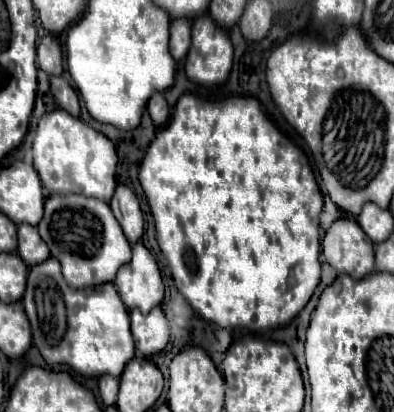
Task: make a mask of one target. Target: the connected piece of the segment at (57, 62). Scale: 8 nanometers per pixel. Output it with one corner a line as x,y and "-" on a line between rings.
45,35
39,41
37,47
37,65
47,73
47,75
61,75
63,73
63,53
61,45
53,35

